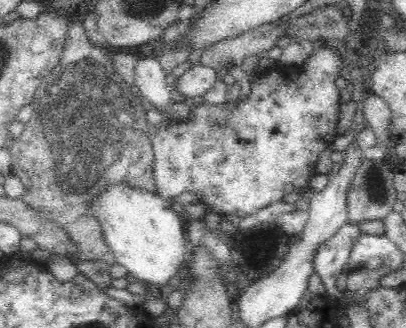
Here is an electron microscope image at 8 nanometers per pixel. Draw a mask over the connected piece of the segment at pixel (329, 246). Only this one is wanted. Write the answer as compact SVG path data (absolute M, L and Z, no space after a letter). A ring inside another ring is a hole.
M348 222L343 228L337 230L332 238L315 246L317 250L311 265L313 265L313 272L320 277L328 297L339 300L342 298L343 292L335 285L336 278L345 268L351 248L359 236L362 236L359 226Z

